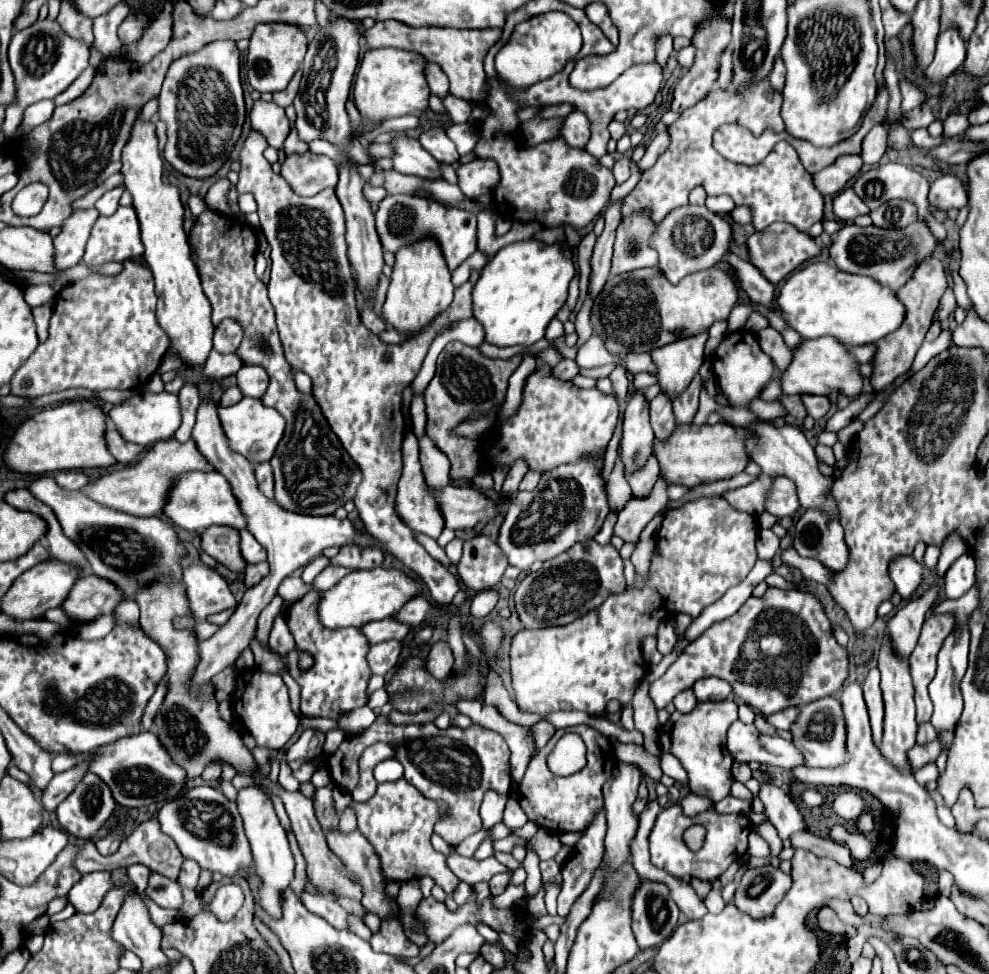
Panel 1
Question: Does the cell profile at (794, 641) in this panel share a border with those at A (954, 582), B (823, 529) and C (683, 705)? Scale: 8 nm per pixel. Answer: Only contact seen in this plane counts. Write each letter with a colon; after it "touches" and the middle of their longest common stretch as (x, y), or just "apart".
A: apart
B: apart
C: touches (681, 692)

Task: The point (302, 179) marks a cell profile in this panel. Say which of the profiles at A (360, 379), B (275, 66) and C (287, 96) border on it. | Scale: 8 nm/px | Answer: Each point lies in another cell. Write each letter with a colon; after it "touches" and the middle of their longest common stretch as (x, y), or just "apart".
A: touches (299, 194)
B: apart
C: apart

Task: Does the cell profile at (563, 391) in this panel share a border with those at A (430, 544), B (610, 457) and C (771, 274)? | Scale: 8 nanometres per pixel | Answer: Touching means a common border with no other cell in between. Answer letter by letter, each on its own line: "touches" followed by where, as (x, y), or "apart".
A: apart
B: touches (612, 434)
C: apart

